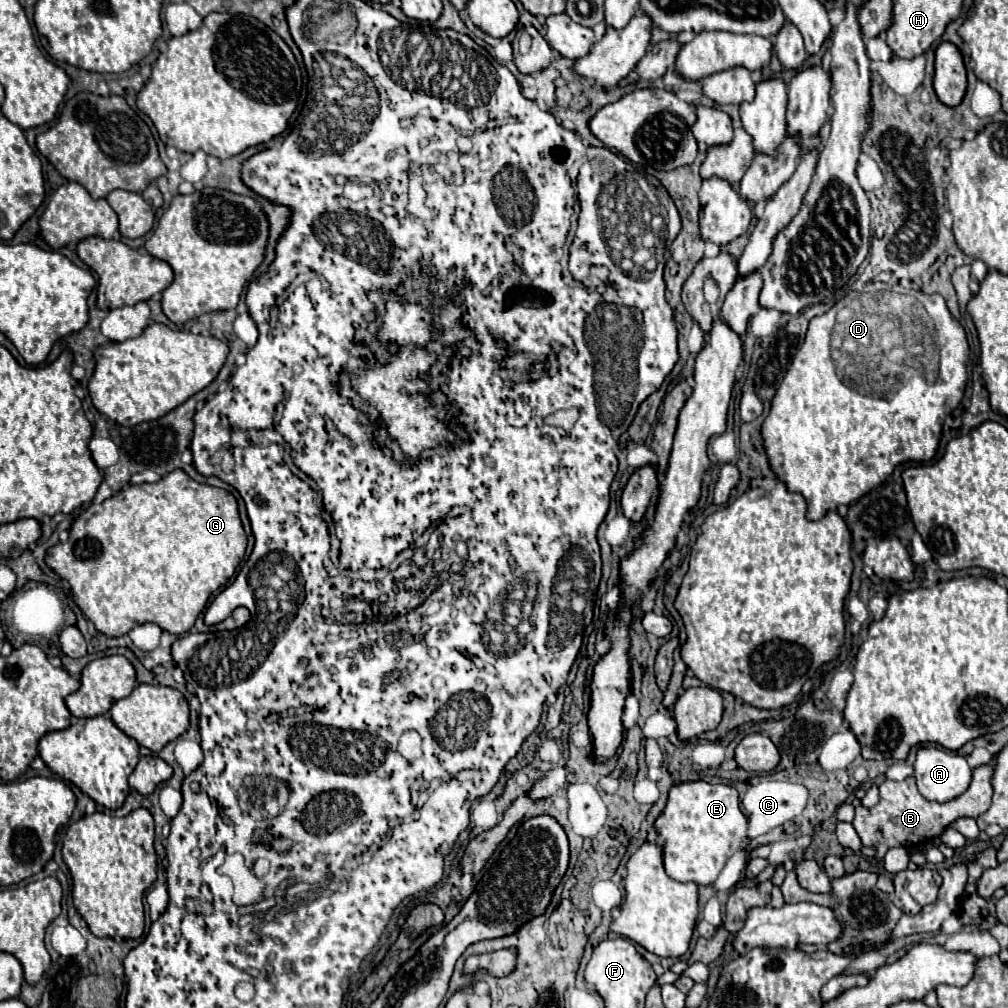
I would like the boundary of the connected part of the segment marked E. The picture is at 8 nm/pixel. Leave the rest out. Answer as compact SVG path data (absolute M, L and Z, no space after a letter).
M704 780L680 782L672 786L668 802L654 822L664 840L664 870L678 882L710 886L722 872L726 860L734 856L746 838L746 816L740 812L738 792L732 786L712 786Z

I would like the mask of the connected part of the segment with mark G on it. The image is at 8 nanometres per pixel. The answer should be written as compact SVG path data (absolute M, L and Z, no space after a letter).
M174 470L170 474L166 474L162 480L154 482L154 484L138 484L138 486L128 486L124 490L120 490L116 496L96 504L92 502L72 524L70 528L70 536L64 544L58 544L58 546L52 546L48 548L46 552L46 566L52 568L60 578L68 580L70 582L70 588L72 588L72 598L74 602L78 604L78 608L84 612L84 616L88 620L94 622L96 630L110 636L110 638L120 638L124 634L128 634L132 628L140 626L140 624L146 624L146 622L152 622L152 624L158 624L162 630L170 632L170 634L184 634L188 632L198 614L206 608L208 600L226 588L228 580L232 578L232 574L236 572L236 566L240 564L242 556L246 552L246 534L244 534L244 528L242 528L242 522L240 522L240 514L238 514L238 502L236 498L228 492L228 490L222 490L222 488L214 488L214 486L206 486L206 484L198 484L196 480L192 480L188 474L184 474L182 470Z

